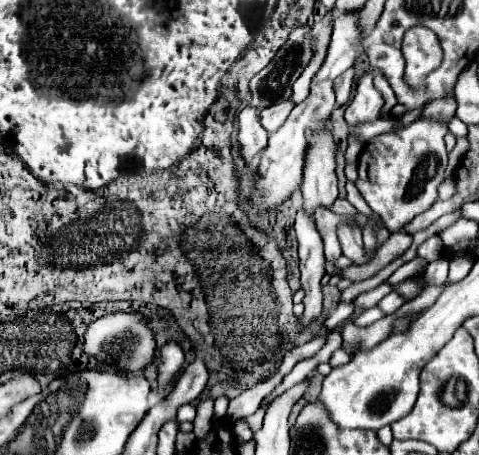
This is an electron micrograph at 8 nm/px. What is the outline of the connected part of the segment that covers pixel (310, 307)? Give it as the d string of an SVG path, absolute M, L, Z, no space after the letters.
M297 208L295 232L299 240L301 286L305 290L305 298L303 298L305 312L299 318L299 322L307 326L321 314L321 302L323 302L321 278L325 274L325 254L323 254L321 236L315 228L315 222L303 208Z

